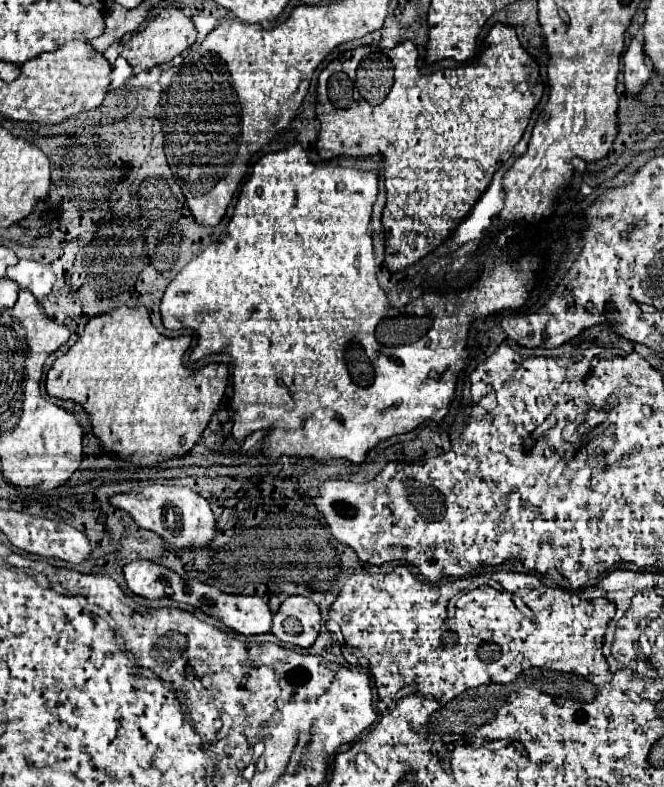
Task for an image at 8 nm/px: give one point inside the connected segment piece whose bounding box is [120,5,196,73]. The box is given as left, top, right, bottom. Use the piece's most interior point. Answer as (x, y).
(165, 38)

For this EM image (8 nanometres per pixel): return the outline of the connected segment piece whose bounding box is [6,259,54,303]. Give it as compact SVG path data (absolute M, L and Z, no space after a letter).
M32 259L18 261L18 265L8 269L6 277L10 281L16 281L20 289L28 289L36 297L38 303L50 295L52 285L54 285L54 273L42 263L32 261Z

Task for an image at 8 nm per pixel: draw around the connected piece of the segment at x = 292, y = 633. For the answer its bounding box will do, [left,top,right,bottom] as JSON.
[270,595,320,647]

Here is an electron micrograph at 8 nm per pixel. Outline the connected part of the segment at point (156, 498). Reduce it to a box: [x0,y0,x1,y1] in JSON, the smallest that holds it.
[110,481,216,549]

